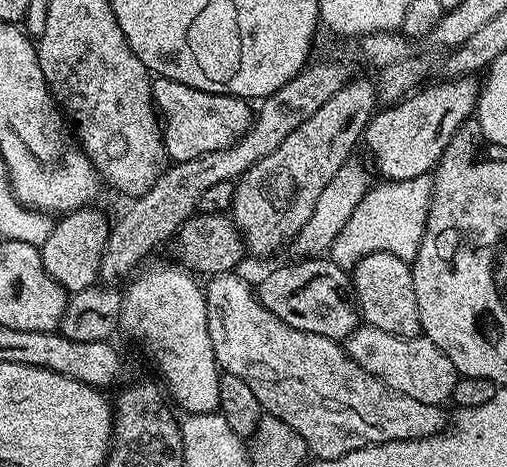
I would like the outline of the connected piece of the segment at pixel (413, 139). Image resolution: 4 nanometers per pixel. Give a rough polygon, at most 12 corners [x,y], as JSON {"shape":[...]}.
{"shape":[[477,76],[379,108],[364,134],[379,178],[427,176],[478,103]]}

